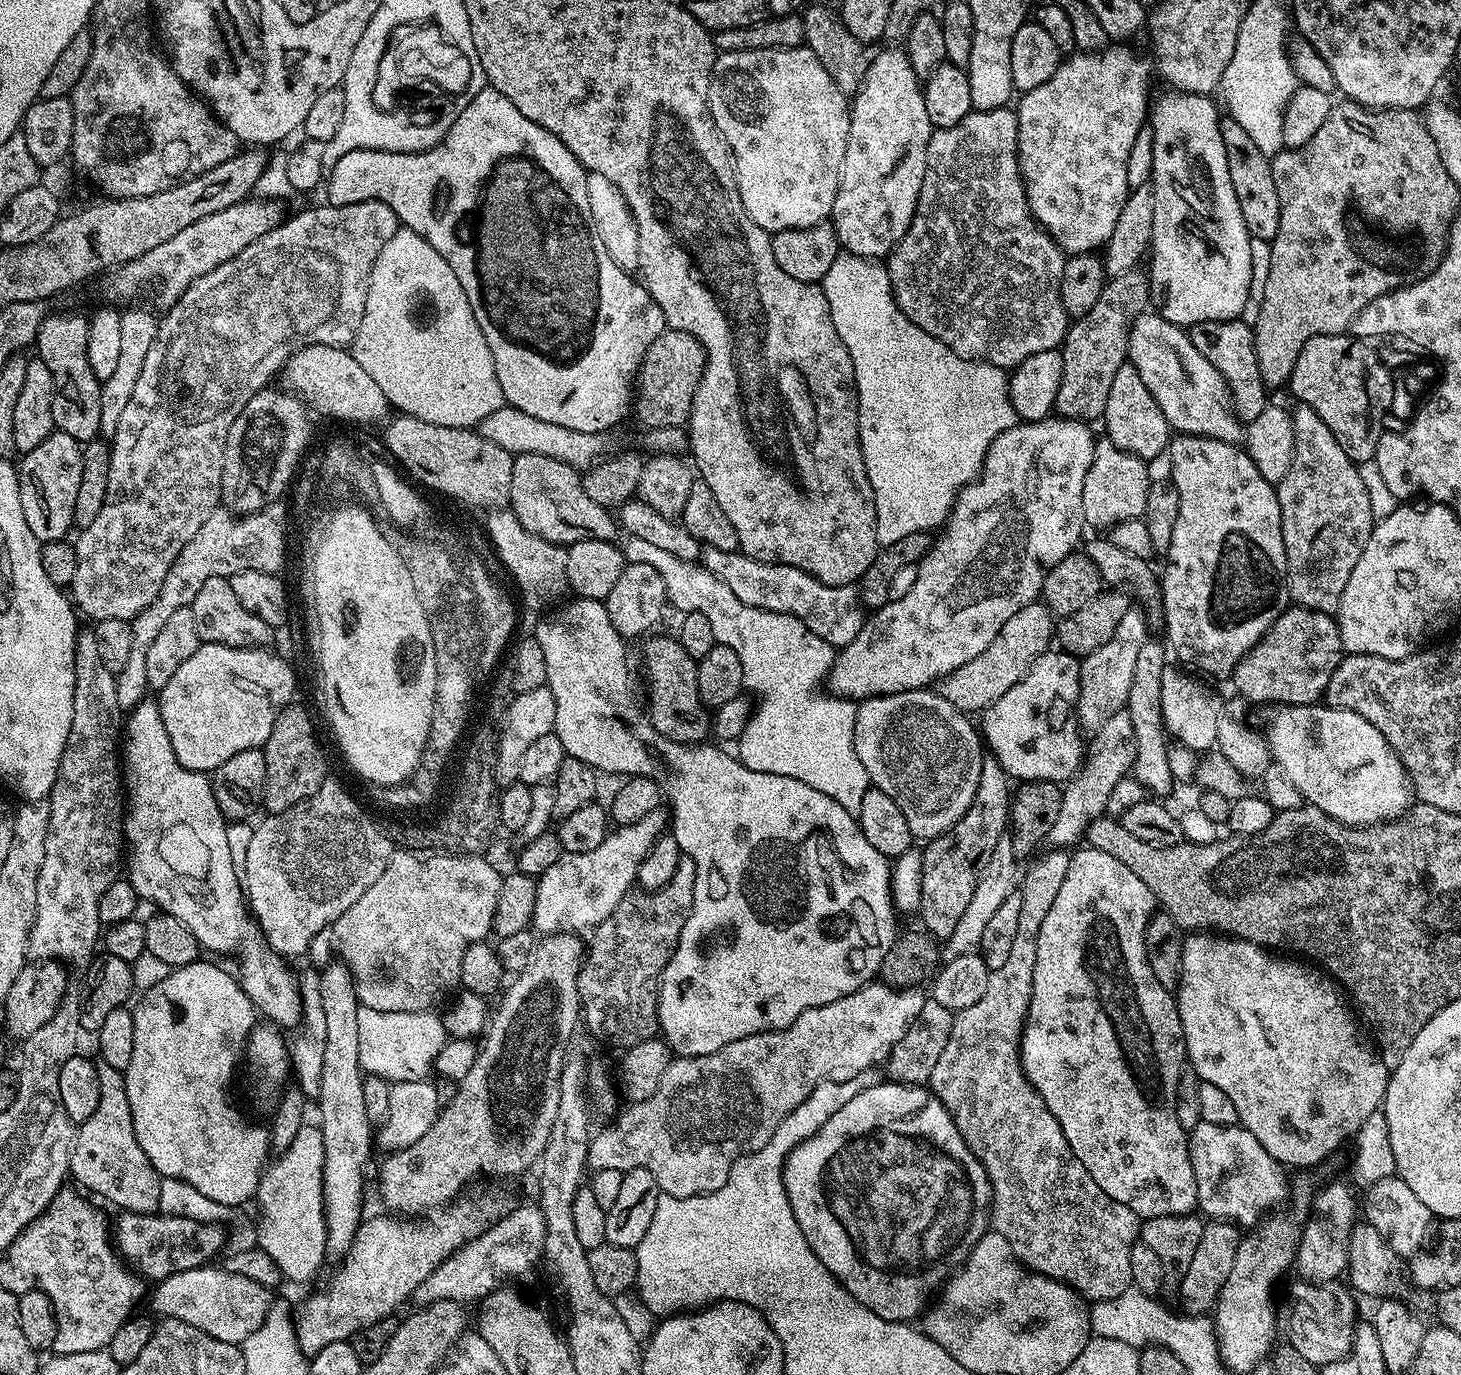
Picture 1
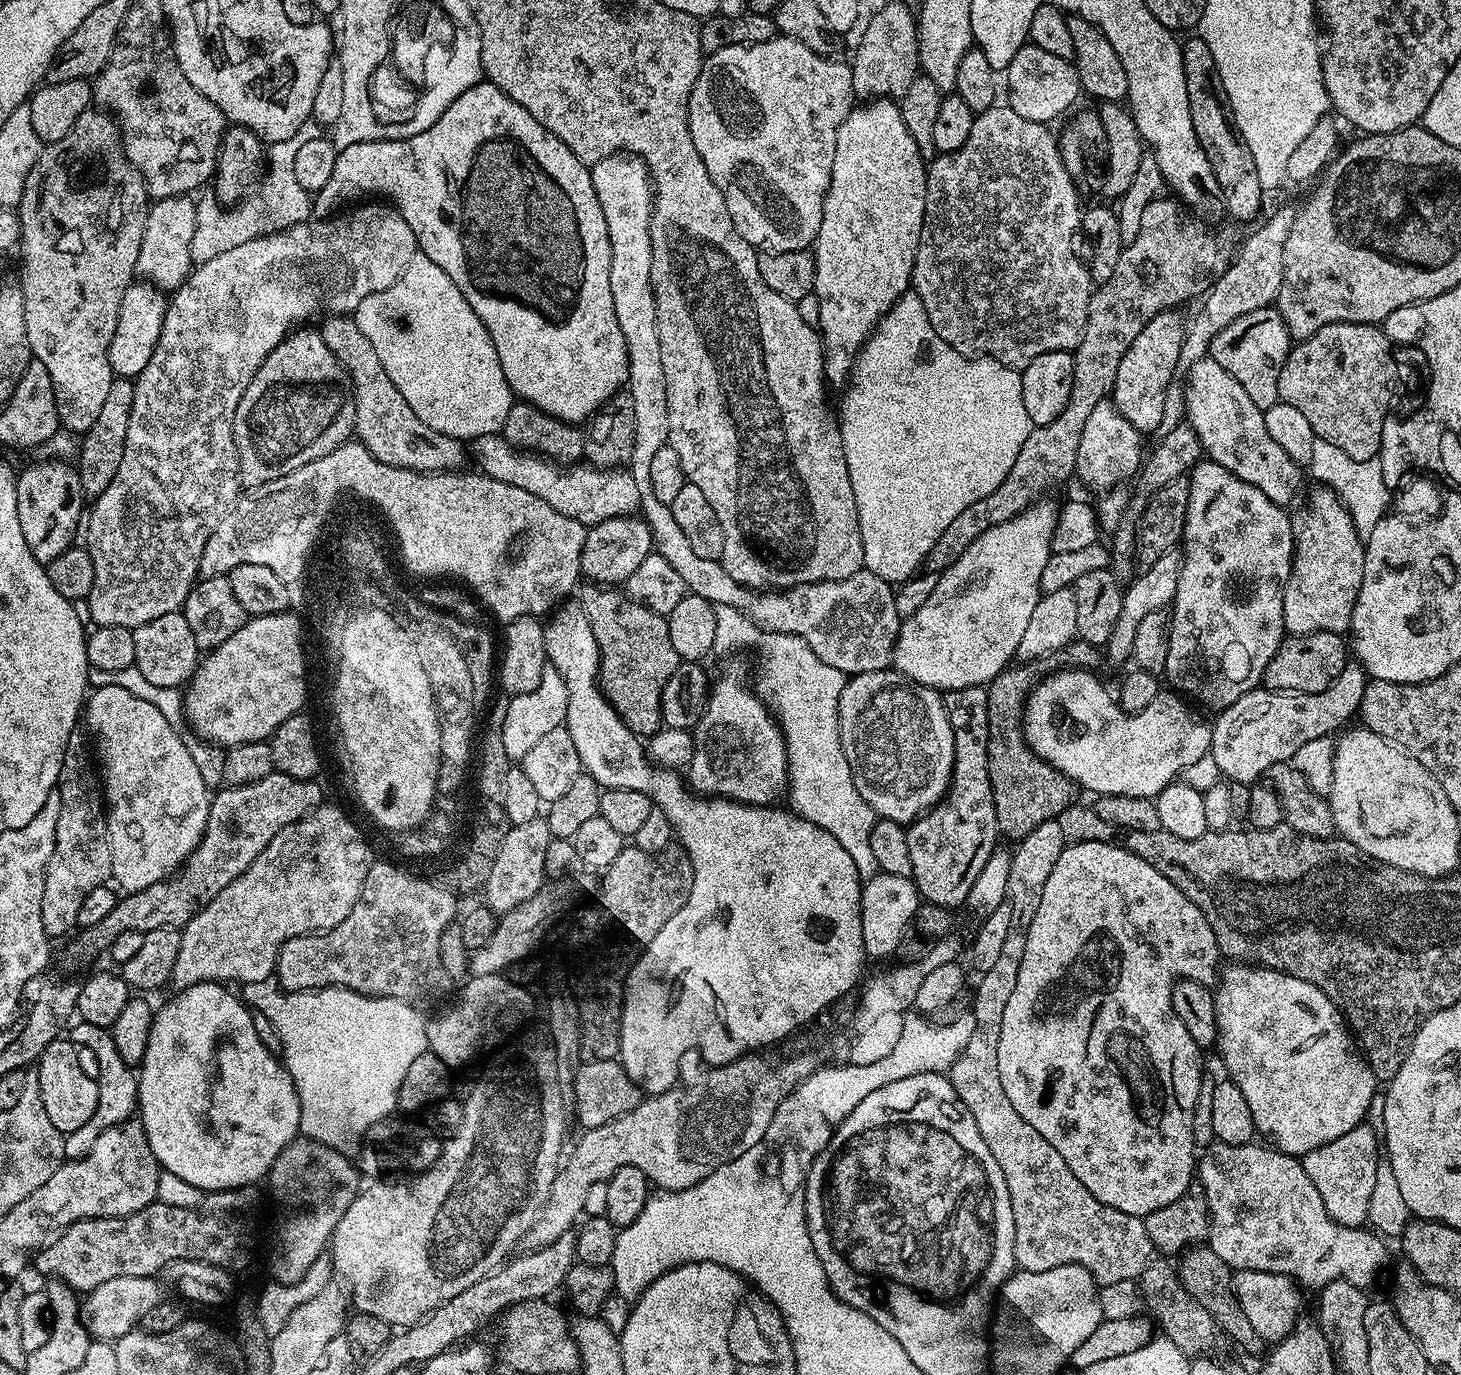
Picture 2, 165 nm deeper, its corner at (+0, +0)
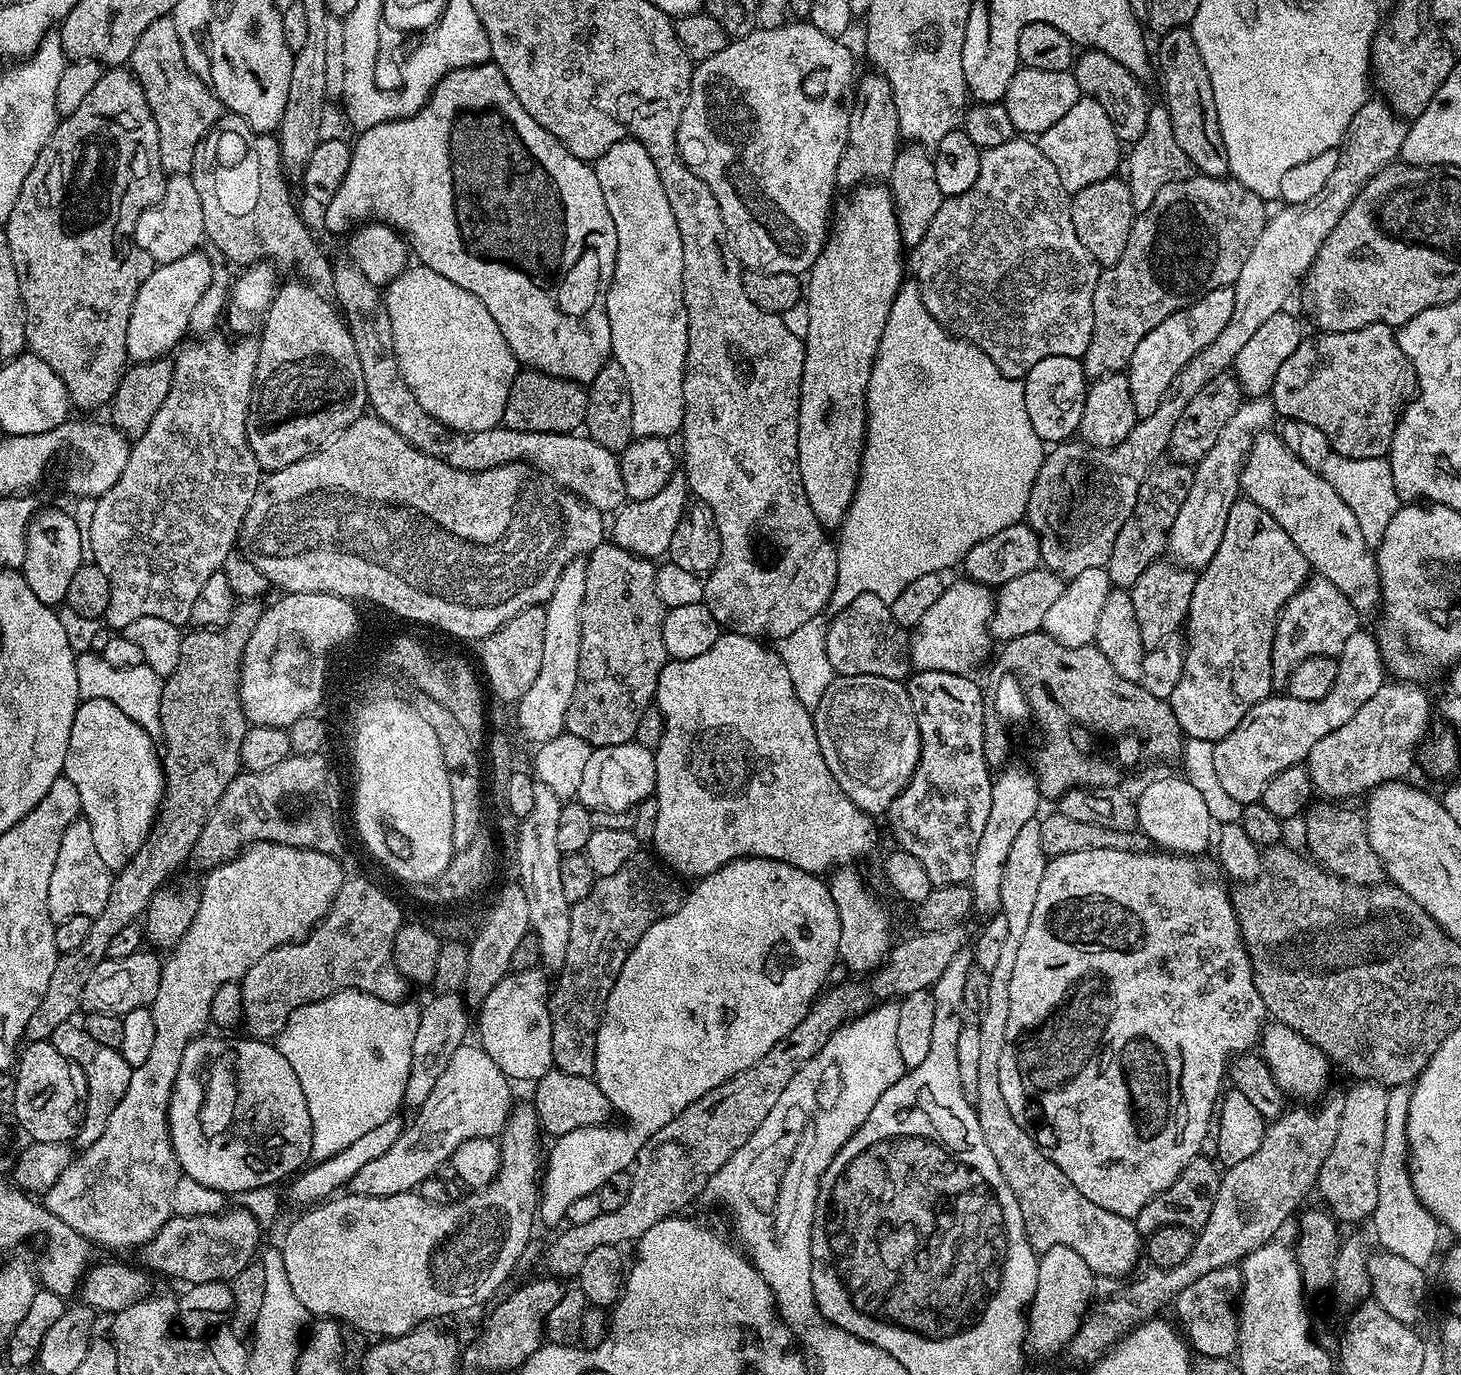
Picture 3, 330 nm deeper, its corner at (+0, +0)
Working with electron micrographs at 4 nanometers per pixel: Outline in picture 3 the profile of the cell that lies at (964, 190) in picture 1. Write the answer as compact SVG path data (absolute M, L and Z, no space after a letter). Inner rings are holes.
M1014 138L1010 142L1002 142L1002 146L994 146L993 148L983 149L980 157L980 169L978 170L978 178L974 178L974 186L970 186L970 190L966 190L966 194L961 196L950 196L945 198L942 206L938 210L938 214L934 214L934 222L930 222L930 230L926 230L926 238L922 238L922 242L914 245L910 252L910 260L916 263L916 276L914 282L920 288L922 294L922 302L926 306L926 310L930 310L930 314L936 321L943 326L945 330L951 332L953 336L960 337L973 344L978 350L982 350L982 354L986 354L990 358L990 362L994 362L994 366L998 366L998 370L1006 378L1011 380L1023 381L1024 375L1038 362L1042 362L1042 358L1050 358L1051 356L1074 356L1083 357L1084 351L1090 346L1090 338L1094 330L1094 286L1098 282L1102 268L1096 263L1096 259L1086 250L1086 246L1082 246L1082 242L1078 242L1078 234L1074 234L1074 222L1072 221L1072 202L1070 194L1062 186L1062 178L1058 178L1058 170L1054 170L1054 166L1050 162L1050 158L1046 158L1046 154L1042 154L1039 143L1032 144L1028 138Z

